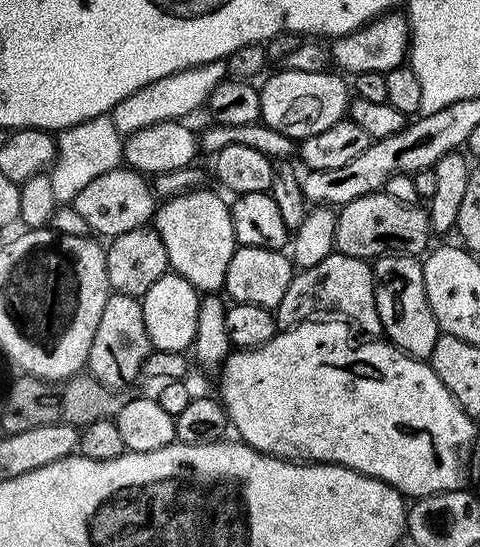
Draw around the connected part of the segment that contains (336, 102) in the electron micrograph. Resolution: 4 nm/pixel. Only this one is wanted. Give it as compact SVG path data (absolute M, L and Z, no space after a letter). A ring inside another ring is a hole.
M287 68L275 72L259 88L259 111L262 123L284 132L297 142L308 136L328 130L349 112L349 84L342 80L342 75L334 76L330 70L306 72ZM348 92L348 96L347 96Z

